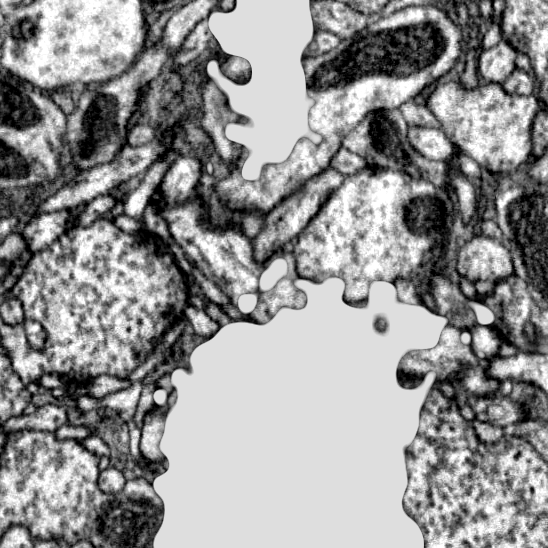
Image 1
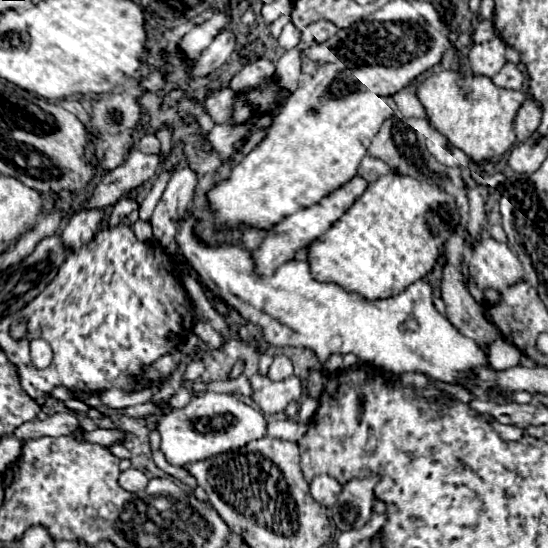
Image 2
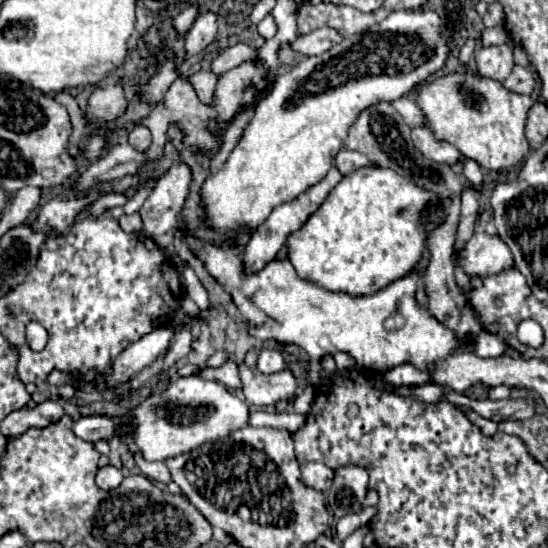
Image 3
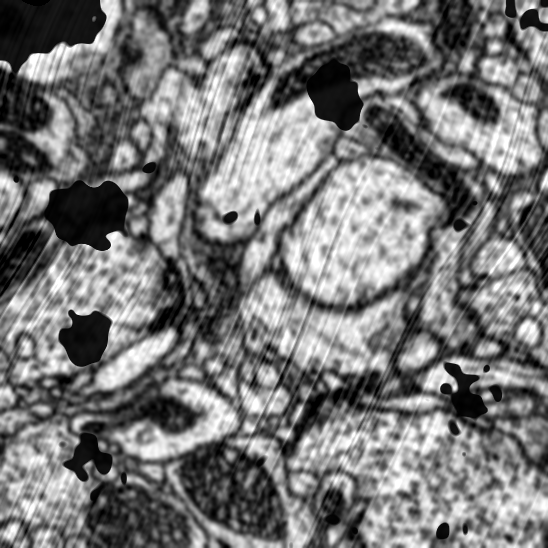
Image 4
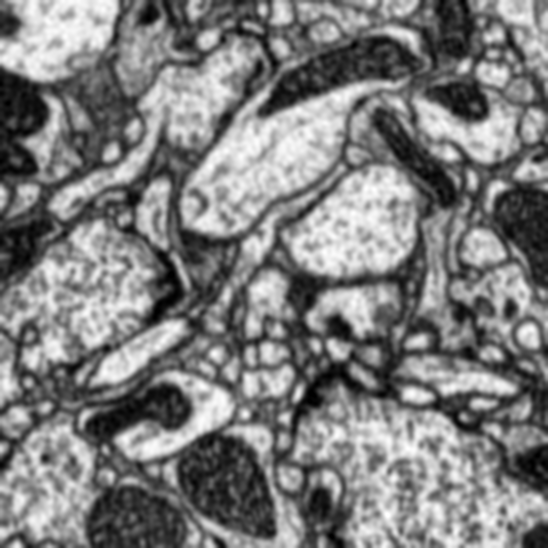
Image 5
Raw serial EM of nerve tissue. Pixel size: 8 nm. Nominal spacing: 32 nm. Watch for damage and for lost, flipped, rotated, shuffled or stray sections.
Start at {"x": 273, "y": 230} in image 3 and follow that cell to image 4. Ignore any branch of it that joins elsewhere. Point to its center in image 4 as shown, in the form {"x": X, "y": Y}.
{"x": 256, "y": 259}

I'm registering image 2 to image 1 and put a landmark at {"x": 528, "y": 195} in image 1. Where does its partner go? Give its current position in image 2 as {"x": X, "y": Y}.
{"x": 510, "y": 183}

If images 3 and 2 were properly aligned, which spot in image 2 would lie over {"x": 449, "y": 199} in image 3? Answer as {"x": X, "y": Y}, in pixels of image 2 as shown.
{"x": 459, "y": 203}

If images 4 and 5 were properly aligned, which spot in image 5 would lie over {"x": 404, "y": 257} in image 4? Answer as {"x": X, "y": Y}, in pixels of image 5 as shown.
{"x": 403, "y": 248}

